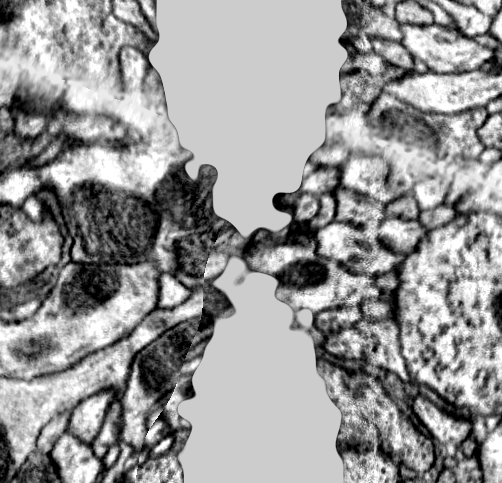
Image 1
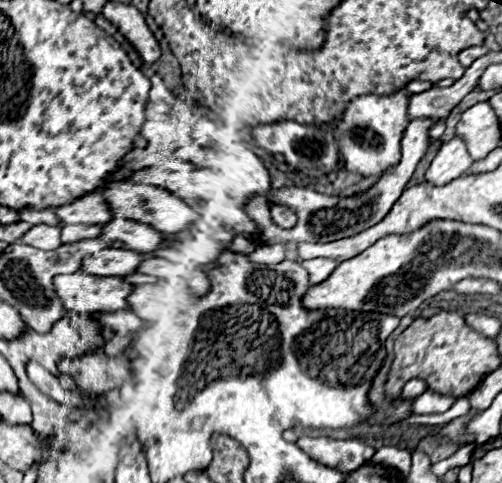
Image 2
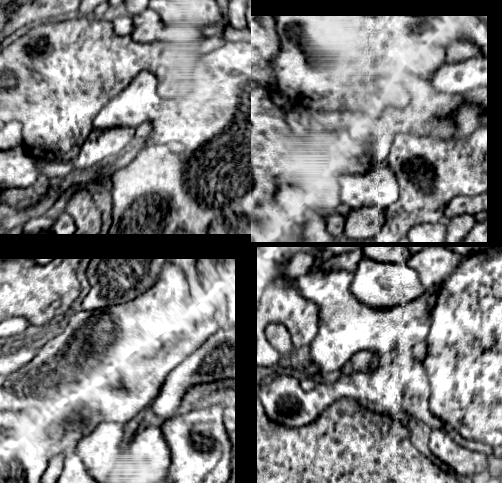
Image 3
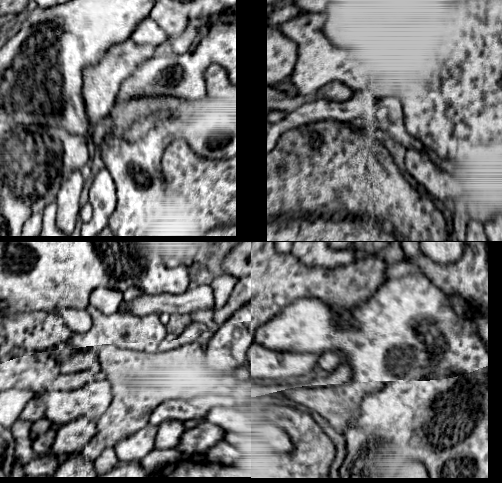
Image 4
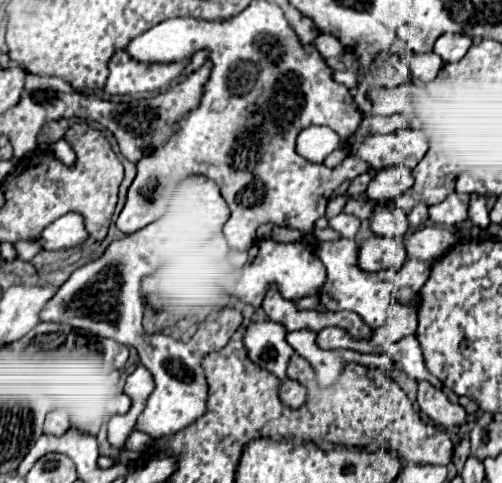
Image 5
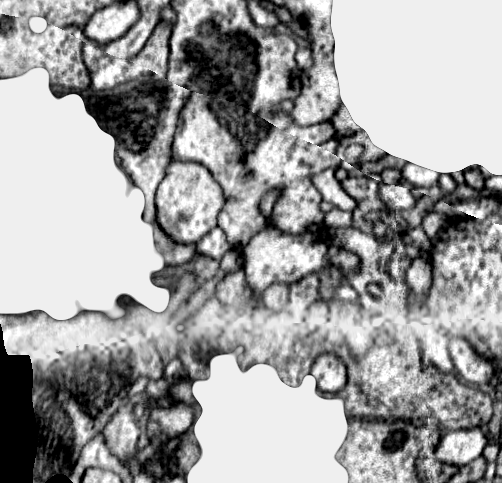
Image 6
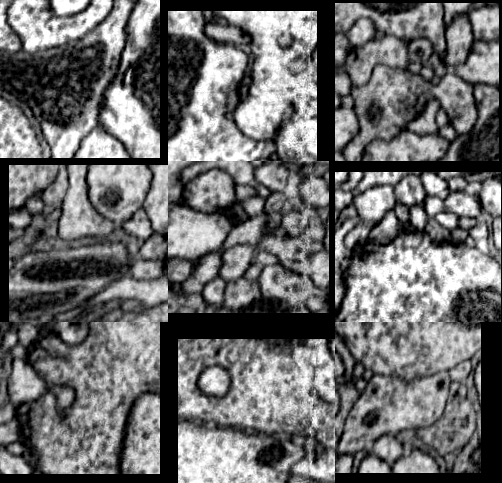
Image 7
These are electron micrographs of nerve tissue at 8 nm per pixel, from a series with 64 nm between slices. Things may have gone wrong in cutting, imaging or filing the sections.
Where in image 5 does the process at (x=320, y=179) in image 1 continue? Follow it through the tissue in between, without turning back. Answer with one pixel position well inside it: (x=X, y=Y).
(x=359, y=185)

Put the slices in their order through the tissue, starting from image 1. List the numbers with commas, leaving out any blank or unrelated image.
1, 2, 3, 4, 5, 6, 7

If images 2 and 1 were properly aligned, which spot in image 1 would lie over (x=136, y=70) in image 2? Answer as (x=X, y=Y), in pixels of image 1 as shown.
(x=423, y=380)

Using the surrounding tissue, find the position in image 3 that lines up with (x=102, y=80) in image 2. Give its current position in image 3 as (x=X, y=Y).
(x=469, y=393)

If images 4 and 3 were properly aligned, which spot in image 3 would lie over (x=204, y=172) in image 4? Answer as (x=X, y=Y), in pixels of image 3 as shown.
(x=280, y=432)

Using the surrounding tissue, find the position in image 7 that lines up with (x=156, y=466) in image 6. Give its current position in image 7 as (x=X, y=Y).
(x=16, y=428)

